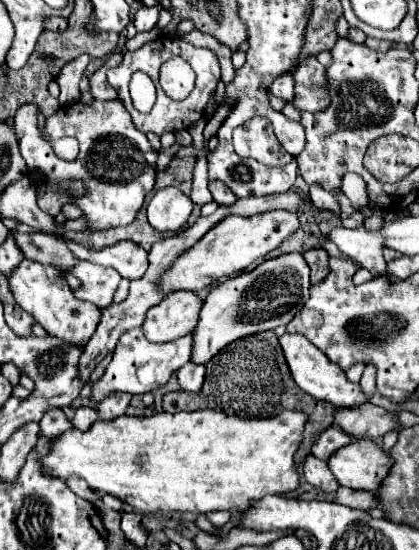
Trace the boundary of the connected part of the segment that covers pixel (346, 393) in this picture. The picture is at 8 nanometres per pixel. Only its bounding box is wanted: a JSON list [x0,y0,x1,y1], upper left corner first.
[280,334,368,408]

